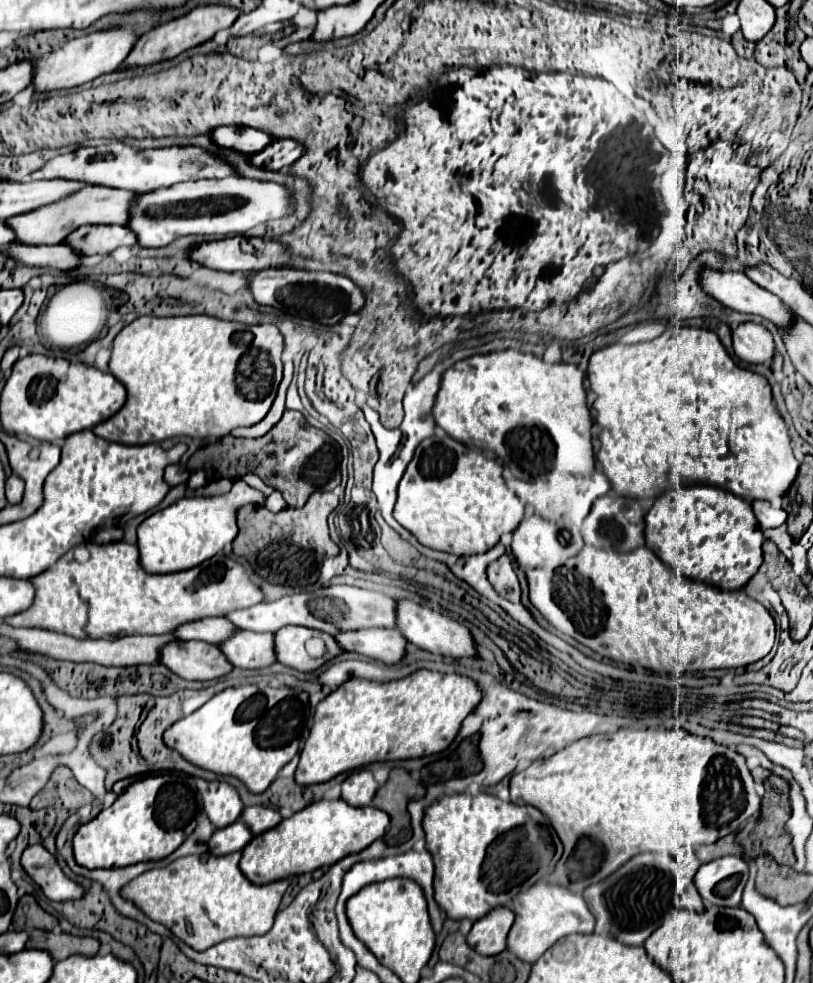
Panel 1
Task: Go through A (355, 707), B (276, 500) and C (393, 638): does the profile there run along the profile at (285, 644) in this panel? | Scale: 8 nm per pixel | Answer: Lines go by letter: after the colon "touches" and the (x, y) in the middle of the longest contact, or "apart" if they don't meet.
A: apart
B: apart
C: touches (339, 643)

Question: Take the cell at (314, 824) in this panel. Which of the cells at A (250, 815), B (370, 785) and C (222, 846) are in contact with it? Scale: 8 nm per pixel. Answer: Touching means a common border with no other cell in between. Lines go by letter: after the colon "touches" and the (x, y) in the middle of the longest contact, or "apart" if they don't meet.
A: touches (268, 829)
B: touches (352, 805)
C: touches (246, 844)

